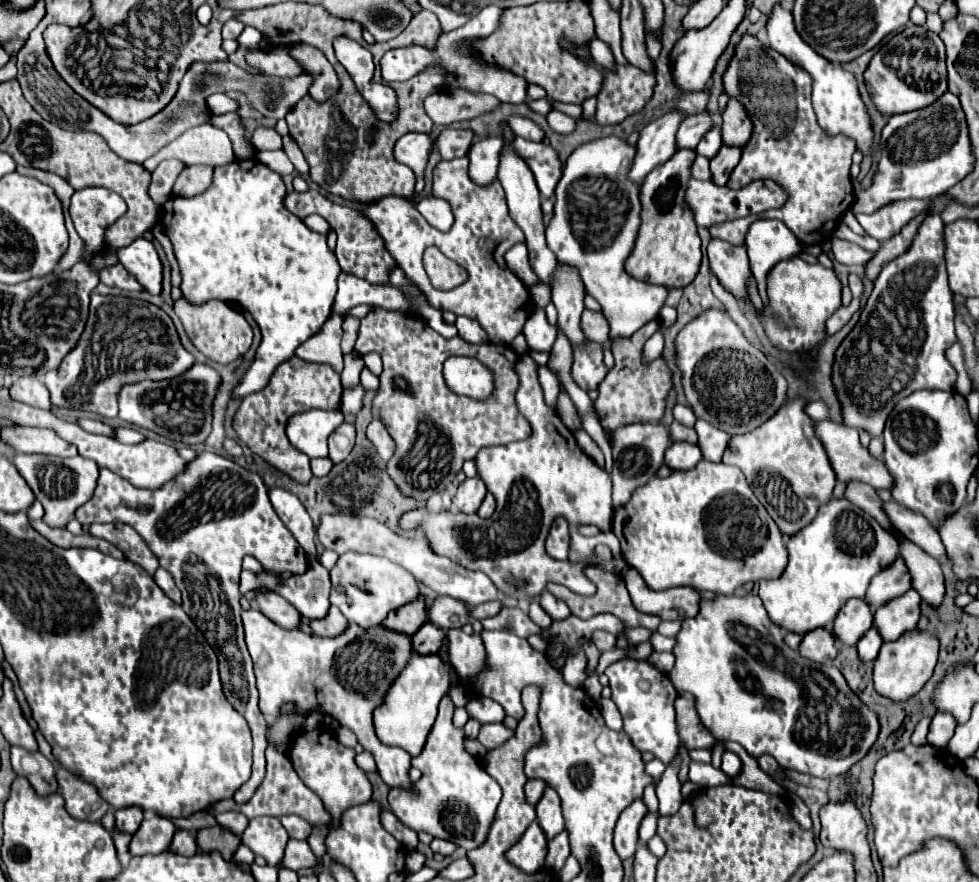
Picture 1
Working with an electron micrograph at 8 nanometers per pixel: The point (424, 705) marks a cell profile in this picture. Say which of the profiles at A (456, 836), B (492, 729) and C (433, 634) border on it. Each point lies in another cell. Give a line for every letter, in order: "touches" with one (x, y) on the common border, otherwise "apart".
A: touches (431, 728)
B: apart
C: touches (426, 654)

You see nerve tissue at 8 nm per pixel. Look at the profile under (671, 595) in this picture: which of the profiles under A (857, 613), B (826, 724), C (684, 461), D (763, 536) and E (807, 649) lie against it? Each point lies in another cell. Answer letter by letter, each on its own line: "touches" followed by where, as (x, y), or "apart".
A: apart
B: touches (694, 615)
C: apart
D: touches (662, 589)
E: apart

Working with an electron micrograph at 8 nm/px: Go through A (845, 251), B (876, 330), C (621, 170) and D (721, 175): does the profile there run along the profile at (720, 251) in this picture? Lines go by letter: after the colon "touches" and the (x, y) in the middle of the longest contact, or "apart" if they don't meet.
A: apart
B: apart
C: apart
D: apart

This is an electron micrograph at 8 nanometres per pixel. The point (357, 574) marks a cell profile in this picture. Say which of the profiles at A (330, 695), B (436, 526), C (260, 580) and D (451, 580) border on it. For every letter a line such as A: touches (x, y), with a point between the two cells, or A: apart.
A: touches (363, 626)
B: apart
C: touches (330, 587)
D: touches (386, 558)

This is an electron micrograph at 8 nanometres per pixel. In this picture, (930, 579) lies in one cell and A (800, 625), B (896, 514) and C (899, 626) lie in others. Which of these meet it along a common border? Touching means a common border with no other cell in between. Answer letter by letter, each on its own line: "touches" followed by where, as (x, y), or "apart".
A: touches (898, 545)
B: touches (921, 548)
C: touches (917, 593)

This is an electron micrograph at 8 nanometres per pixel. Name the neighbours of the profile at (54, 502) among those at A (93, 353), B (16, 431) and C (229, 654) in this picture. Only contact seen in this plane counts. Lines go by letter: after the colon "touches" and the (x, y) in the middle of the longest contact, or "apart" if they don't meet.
A: apart
B: touches (47, 454)
C: touches (92, 495)

